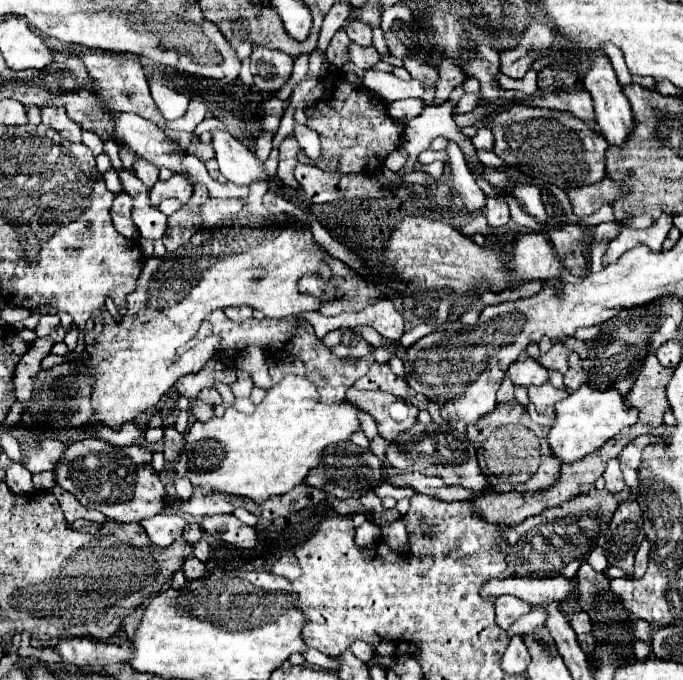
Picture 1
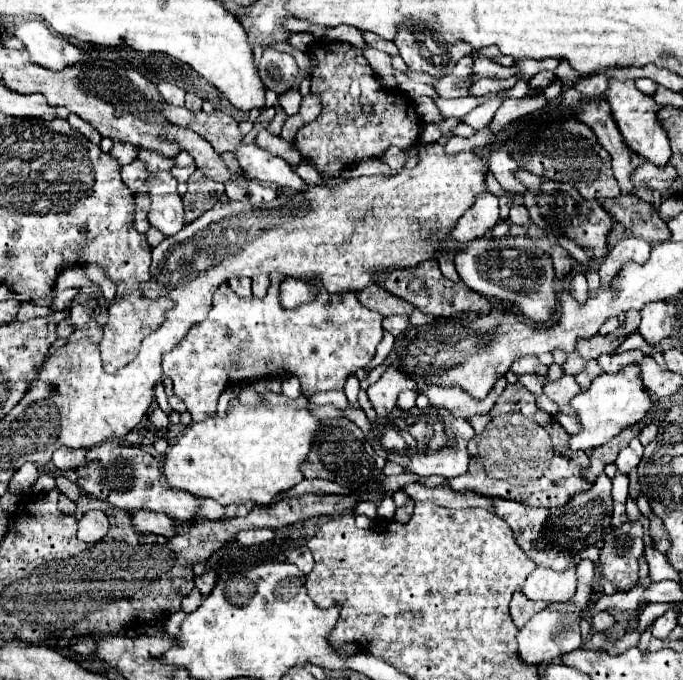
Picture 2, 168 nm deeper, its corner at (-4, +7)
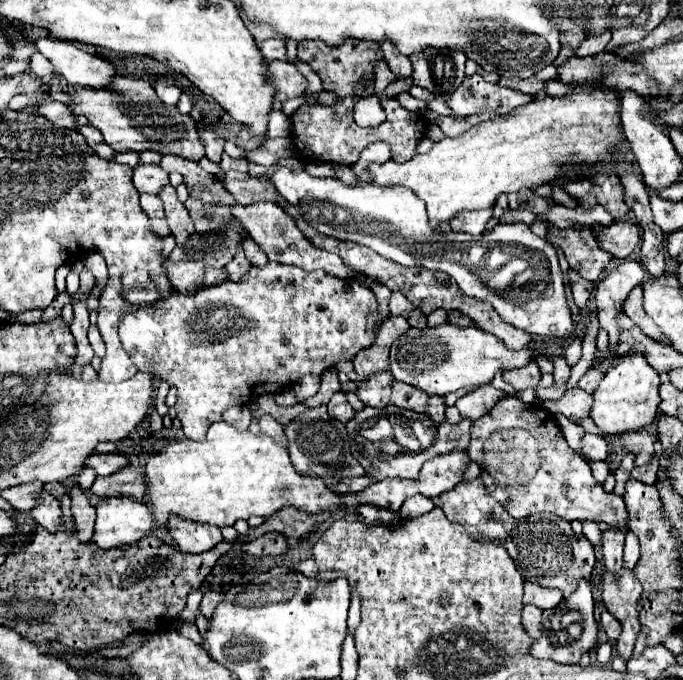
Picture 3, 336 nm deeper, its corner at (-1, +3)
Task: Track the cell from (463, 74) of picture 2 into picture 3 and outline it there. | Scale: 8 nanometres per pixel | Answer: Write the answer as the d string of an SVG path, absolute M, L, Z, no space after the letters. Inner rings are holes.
M480 75L464 77L460 91L446 97L448 107L456 115L472 115L478 111L498 111L500 115L510 113L512 109L530 103L532 97L508 87L486 83Z

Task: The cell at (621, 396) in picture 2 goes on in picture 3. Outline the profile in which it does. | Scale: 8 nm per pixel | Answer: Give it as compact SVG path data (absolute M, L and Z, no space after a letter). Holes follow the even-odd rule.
M628 353L620 359L622 361L606 371L600 385L592 393L594 403L590 409L590 417L606 437L616 437L626 431L638 431L648 427L650 423L654 423L660 405L660 379L658 373L648 365L648 361L640 353Z

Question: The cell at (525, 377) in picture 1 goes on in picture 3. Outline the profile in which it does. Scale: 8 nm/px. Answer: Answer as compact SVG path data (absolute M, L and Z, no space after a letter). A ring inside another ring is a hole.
M530 361L528 365L524 365L520 369L504 371L504 381L510 383L516 391L528 389L528 387L536 387L538 381L540 381L540 369L538 369L536 361Z

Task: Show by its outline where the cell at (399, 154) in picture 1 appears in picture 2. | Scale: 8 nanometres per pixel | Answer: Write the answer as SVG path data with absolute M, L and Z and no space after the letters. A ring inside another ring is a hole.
M391 147L391 149L385 149L383 155L379 157L379 161L383 161L385 165L389 165L391 169L399 169L405 165L405 153L397 147Z

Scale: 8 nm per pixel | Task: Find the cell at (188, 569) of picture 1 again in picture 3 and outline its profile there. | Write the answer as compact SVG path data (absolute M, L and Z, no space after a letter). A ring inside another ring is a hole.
M208 589L208 591L204 591L204 597L202 597L202 603L200 603L200 613L208 619L208 617L212 617L212 609L220 603L220 599L222 599L222 595L220 595L220 591L214 591L214 589Z

